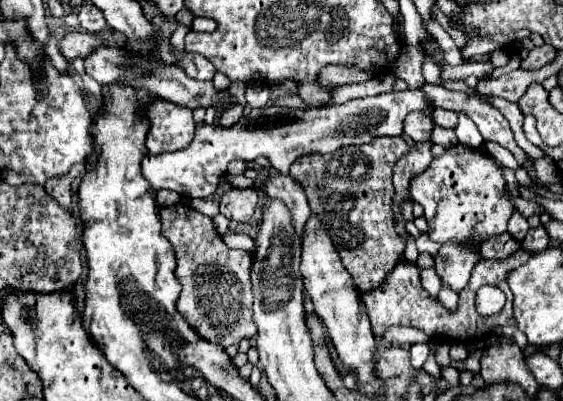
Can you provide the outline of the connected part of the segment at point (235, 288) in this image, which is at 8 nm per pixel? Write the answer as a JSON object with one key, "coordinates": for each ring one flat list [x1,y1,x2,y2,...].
{"coordinates":[[176,203,160,209,162,235,174,245,176,251,176,279,182,285,176,309,194,327,194,331,224,349,238,345,242,339,256,335,252,321,252,285,250,267,254,261,252,253,228,249,216,231,210,217,194,211,188,203]]}

